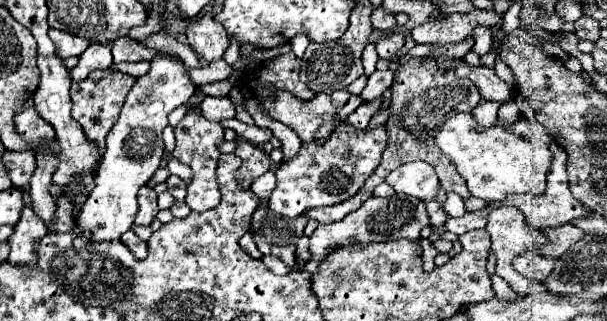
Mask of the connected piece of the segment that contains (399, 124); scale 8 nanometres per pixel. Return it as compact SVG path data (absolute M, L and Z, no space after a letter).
M412 57L412 59L404 61L404 67L400 65L398 71L394 73L392 99L390 99L388 123L386 123L388 145L382 153L382 161L376 167L376 173L372 173L372 177L368 177L368 181L362 185L360 193L356 193L348 201L342 201L332 207L310 209L308 217L318 219L320 223L340 221L348 213L356 211L366 199L370 199L374 187L380 185L392 169L396 169L398 165L410 163L410 161L426 161L426 163L434 165L440 185L446 191L454 191L460 197L470 197L466 181L456 171L456 165L452 165L452 161L436 147L434 139L436 139L436 133L442 129L444 121L448 121L448 117L454 117L458 113L470 113L478 103L480 103L478 87L468 77L458 77L454 73L454 69L450 69L446 65L438 65L436 59L424 59L424 57Z

